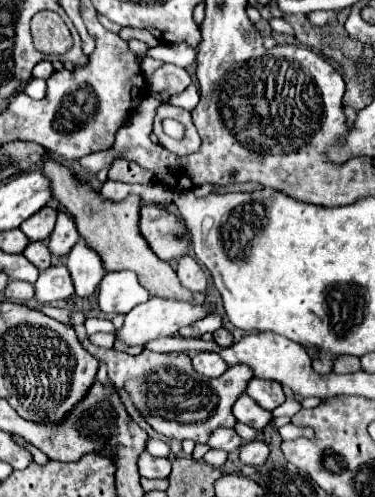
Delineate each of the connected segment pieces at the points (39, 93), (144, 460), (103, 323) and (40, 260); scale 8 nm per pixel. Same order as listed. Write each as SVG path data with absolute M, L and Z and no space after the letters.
M41 78L29 80L29 82L23 86L23 92L25 92L29 98L33 98L33 100L45 98L45 80L41 80Z
M149 452L139 456L139 474L143 478L167 478L171 474L169 458L155 458Z
M87 318L84 322L84 328L88 336L97 332L114 333L115 331L112 321L102 318Z
M31 242L25 250L23 250L23 254L25 254L25 258L31 262L31 264L35 264L39 270L45 270L45 268L49 268L53 262L53 256L51 256L51 252L49 252L49 248L47 248L47 244L45 242Z

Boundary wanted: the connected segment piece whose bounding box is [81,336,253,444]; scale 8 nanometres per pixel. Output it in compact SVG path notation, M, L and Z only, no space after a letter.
M85 336L81 340L83 348L91 352L99 362L107 366L109 378L117 388L123 388L147 424L167 438L173 440L193 440L207 442L215 428L233 428L237 424L231 406L245 392L247 382L253 378L249 366L231 366L223 378L203 378L193 370L191 358L185 352L169 352L157 354L151 350L143 350L139 356L129 356L115 348L103 350L93 346Z

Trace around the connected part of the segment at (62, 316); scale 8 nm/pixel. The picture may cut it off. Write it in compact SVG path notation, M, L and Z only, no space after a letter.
M39 304L37 310L45 312L47 316L51 316L51 318L63 322L63 324L69 324L69 314L71 314L69 308L53 308L53 306L49 306L49 304Z

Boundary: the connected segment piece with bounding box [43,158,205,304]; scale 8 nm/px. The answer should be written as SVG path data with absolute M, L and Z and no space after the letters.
M53 158L45 160L43 172L53 184L55 198L73 216L75 226L77 226L79 234L83 236L83 240L87 242L87 246L97 250L107 272L115 272L115 270L135 272L141 286L147 288L151 296L155 294L161 298L187 300L193 304L199 304L205 300L205 296L201 292L191 292L185 286L181 286L181 282L179 282L175 270L169 266L169 262L157 258L157 254L153 254L153 250L147 246L147 240L143 238L143 234L139 230L139 208L141 208L139 196L127 196L121 202L103 200L103 196L97 190L93 190L89 184L77 180L69 168L65 168L63 164L59 164Z

